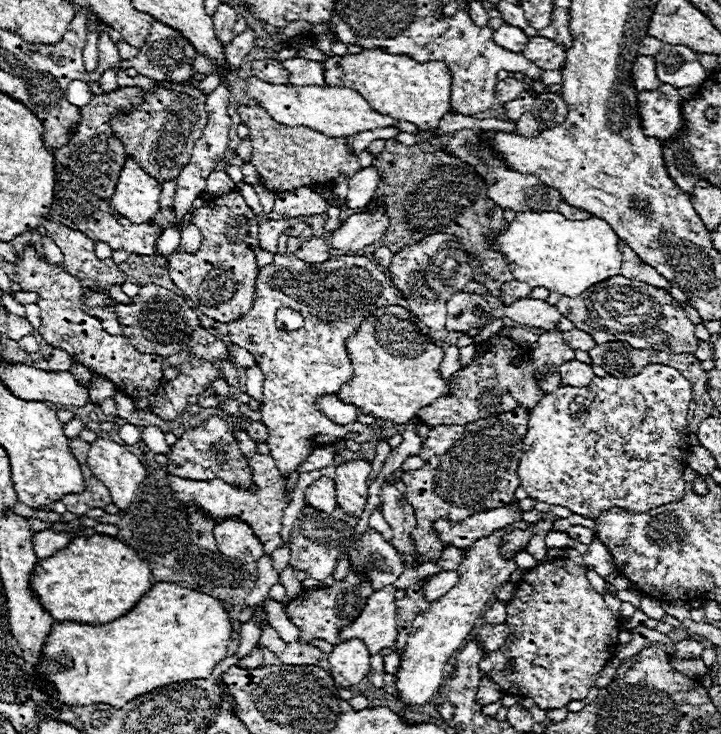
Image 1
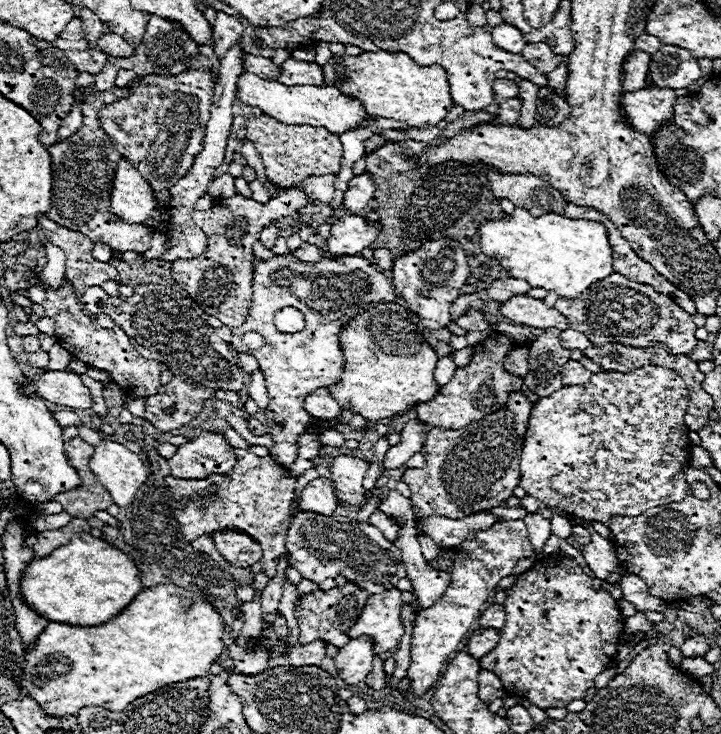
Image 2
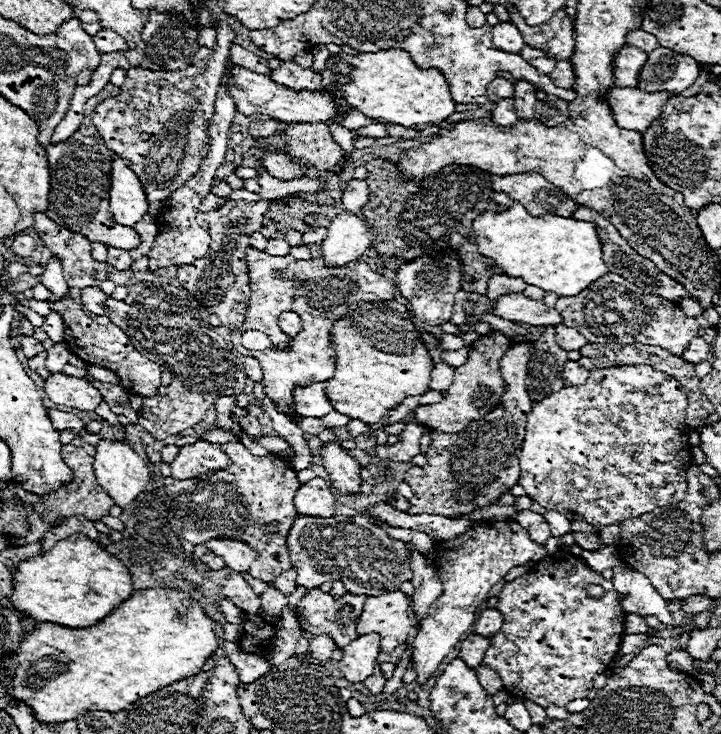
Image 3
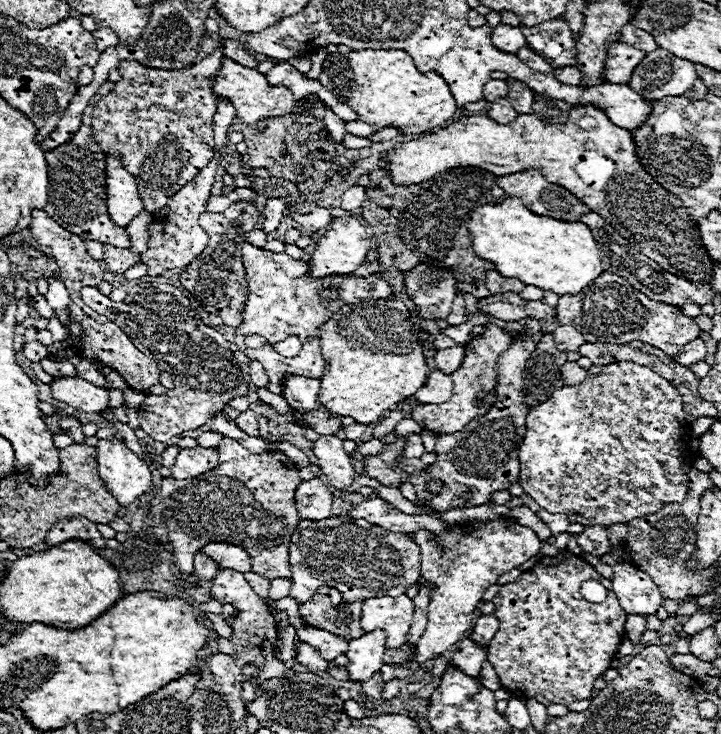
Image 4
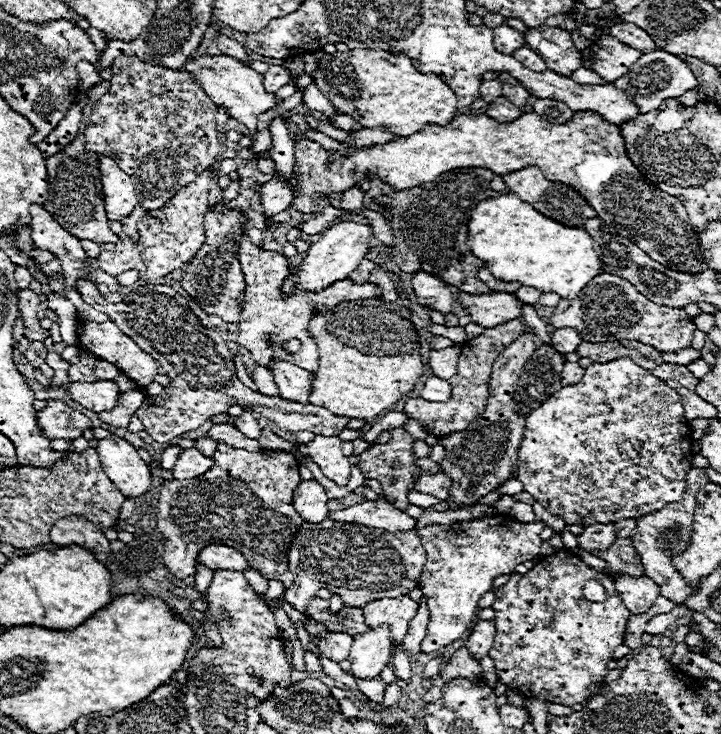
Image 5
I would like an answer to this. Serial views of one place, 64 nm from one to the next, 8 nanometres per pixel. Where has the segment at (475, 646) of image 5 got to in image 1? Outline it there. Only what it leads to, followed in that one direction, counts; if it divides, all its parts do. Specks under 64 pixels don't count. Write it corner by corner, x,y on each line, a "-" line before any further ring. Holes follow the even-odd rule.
494,602
482,616
486,624
504,624
506,622
506,602

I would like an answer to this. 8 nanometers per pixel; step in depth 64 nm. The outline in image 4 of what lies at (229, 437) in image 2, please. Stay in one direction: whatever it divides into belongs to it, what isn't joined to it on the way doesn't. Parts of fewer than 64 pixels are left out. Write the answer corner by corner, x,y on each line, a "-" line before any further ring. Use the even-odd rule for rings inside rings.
204,432
204,434
200,434
200,436
196,438
198,446
202,446
202,448
216,448
216,444
218,444
220,440
222,440
222,436
216,434
216,432

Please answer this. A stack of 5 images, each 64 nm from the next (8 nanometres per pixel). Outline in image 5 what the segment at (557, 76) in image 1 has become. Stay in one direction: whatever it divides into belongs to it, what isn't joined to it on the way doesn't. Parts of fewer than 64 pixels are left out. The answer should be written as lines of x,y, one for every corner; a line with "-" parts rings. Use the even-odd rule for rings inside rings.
580,68
576,70
570,78
574,78
576,82
590,82
590,84
606,84
606,80
602,80
596,72
592,70
586,70
586,68

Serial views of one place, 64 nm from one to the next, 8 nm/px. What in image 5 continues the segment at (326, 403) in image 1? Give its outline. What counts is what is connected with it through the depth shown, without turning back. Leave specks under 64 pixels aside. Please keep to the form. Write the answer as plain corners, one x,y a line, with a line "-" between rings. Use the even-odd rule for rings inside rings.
274,358
268,364
268,370
274,376
274,382
280,388
280,396
286,400
294,400
294,402
302,402
306,404
306,398
312,390
312,378
306,370
284,362
280,358

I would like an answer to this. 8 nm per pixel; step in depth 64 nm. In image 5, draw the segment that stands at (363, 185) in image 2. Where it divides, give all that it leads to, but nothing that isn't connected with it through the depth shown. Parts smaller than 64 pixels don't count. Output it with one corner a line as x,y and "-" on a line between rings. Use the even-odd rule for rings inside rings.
352,188
348,192
342,194
340,198
340,208
342,210
356,210
362,208
362,200
364,200
364,192
360,188

